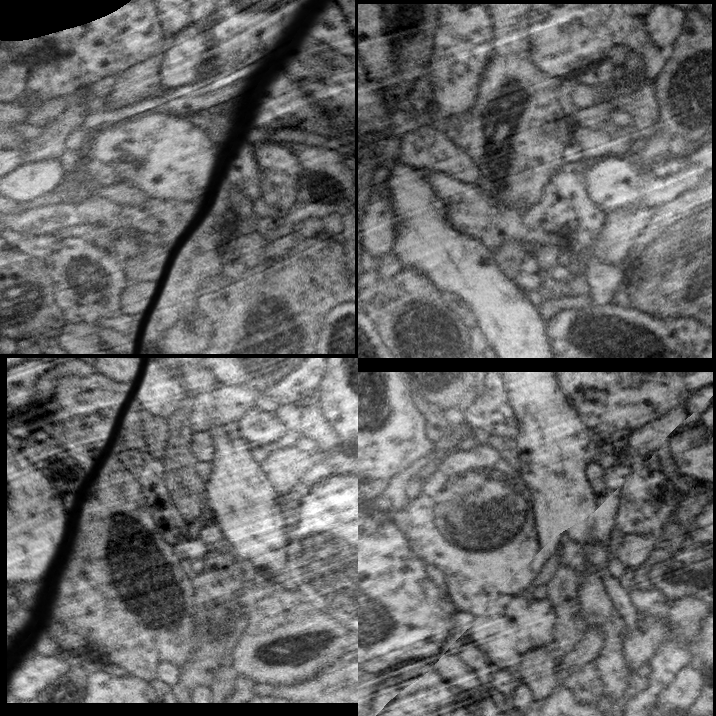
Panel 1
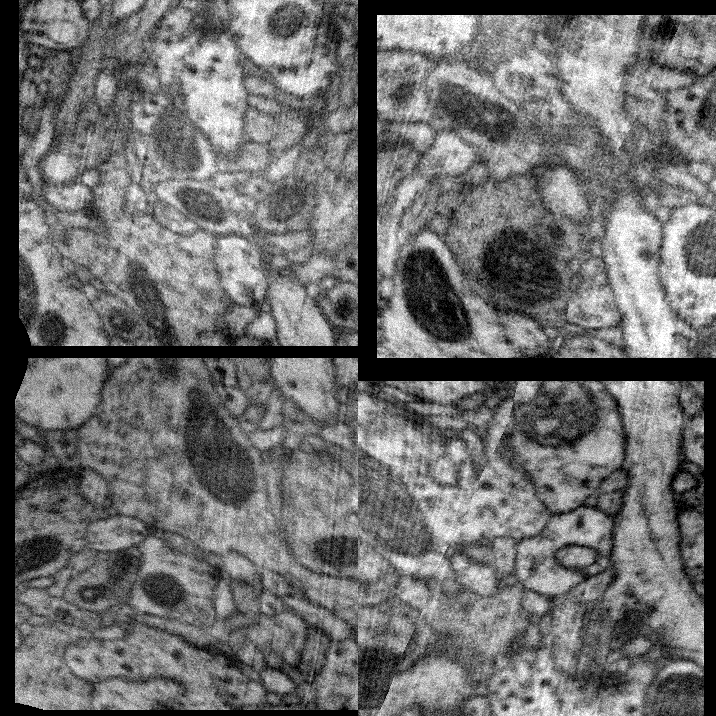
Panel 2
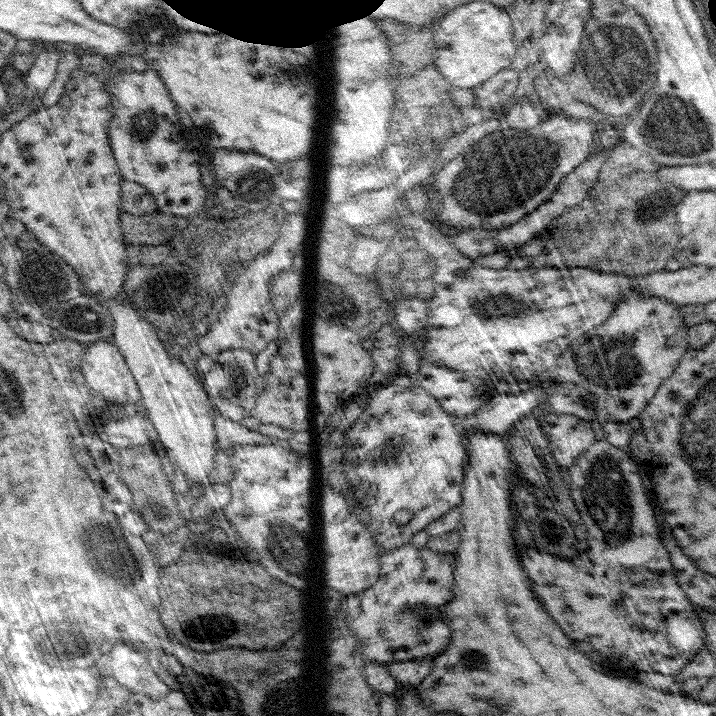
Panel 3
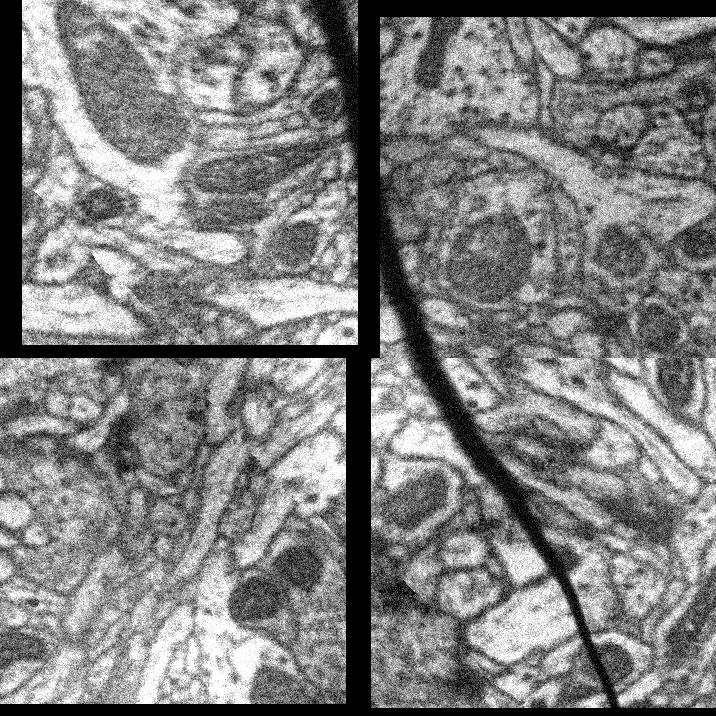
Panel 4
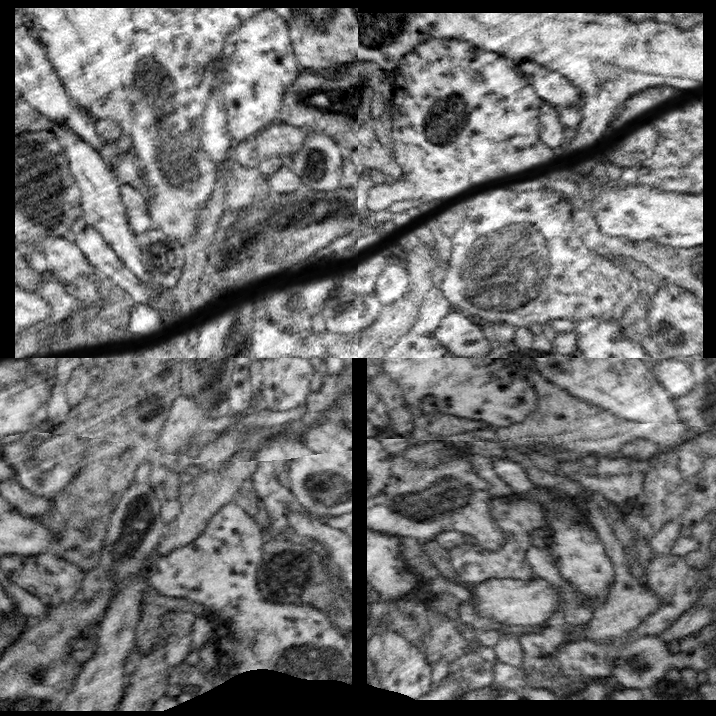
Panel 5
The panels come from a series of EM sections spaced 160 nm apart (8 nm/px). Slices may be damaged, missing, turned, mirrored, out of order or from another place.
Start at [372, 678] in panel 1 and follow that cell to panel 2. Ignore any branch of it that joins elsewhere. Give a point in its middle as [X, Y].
[171, 455]

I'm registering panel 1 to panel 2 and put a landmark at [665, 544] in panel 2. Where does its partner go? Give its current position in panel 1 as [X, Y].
[617, 626]

